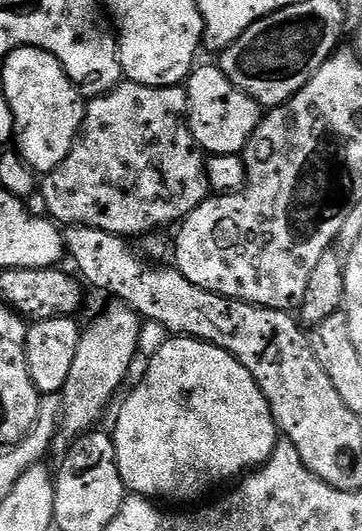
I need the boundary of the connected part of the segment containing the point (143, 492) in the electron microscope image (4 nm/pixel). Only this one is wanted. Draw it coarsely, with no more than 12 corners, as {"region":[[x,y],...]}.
{"region":[[170,337],[111,429],[126,491],[198,501],[268,461],[251,372]]}

